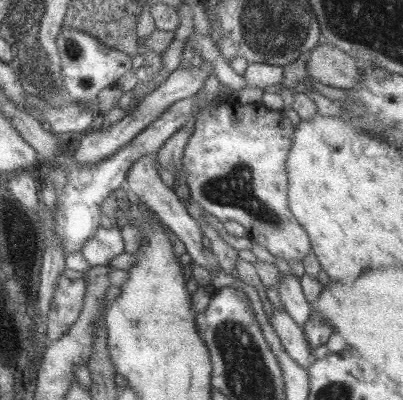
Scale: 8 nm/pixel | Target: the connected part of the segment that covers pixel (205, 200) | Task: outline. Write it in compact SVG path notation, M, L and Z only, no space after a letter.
M225 96L219 104L211 102L197 112L180 163L185 174L188 194L203 210L222 223L239 223L245 229L247 237L265 247L274 257L282 258L286 262L302 262L303 257L311 250L309 238L287 206L285 161L291 147L293 129L282 110L265 108L261 101L242 105L236 98Z

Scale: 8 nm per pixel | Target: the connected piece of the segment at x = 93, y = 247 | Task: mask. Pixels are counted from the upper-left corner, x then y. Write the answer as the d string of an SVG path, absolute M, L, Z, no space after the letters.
M116 223L109 229L100 226L82 250L89 267L108 265L109 260L121 252L124 252L123 240Z

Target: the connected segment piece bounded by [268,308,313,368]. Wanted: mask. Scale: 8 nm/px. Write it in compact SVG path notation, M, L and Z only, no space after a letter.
M273 308L268 321L275 330L275 335L278 337L284 352L299 366L309 368L313 360L303 335L303 329L284 310L277 310L277 308Z

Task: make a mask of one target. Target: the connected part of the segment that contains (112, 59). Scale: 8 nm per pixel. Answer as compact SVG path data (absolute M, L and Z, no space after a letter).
M63 28L58 38L58 47L62 55L64 82L74 102L77 103L87 105L87 102L91 102L101 88L115 85L121 78L121 74L129 72L131 68L130 55L105 46L98 38L93 38L85 30Z

